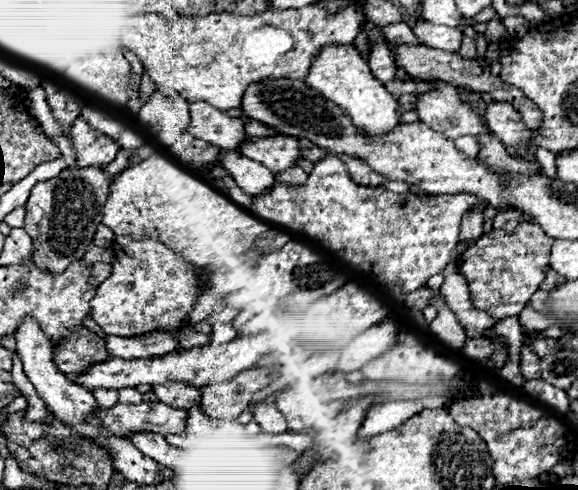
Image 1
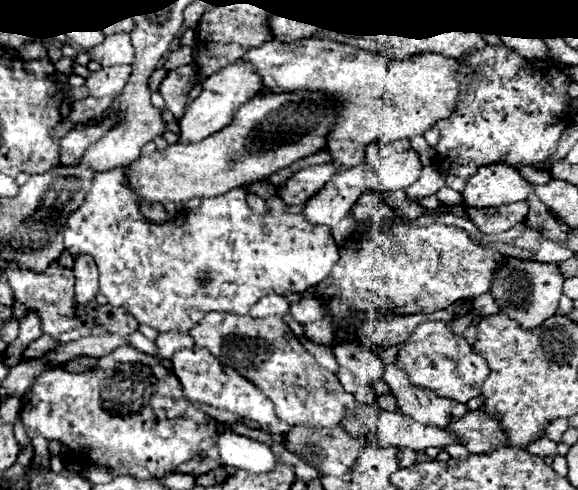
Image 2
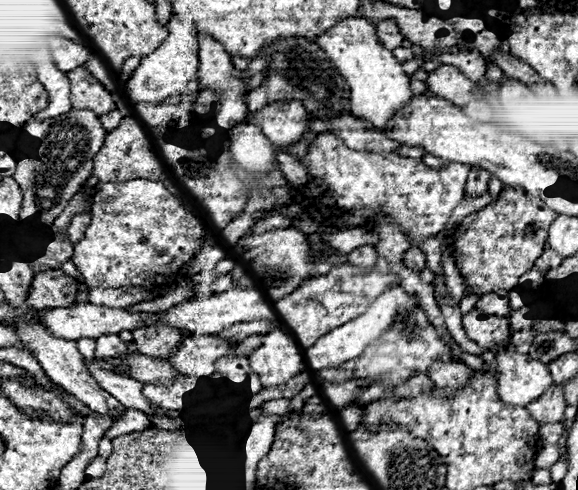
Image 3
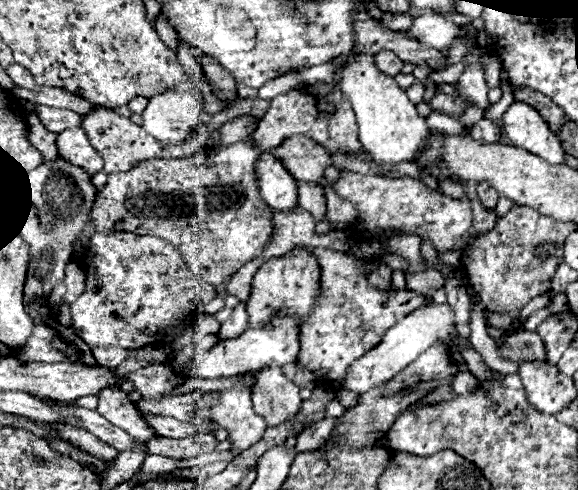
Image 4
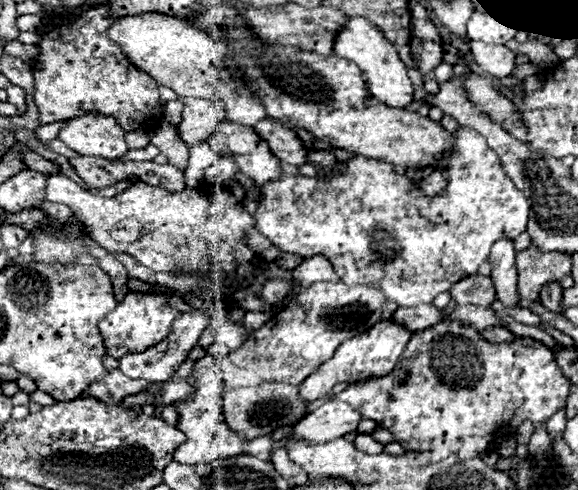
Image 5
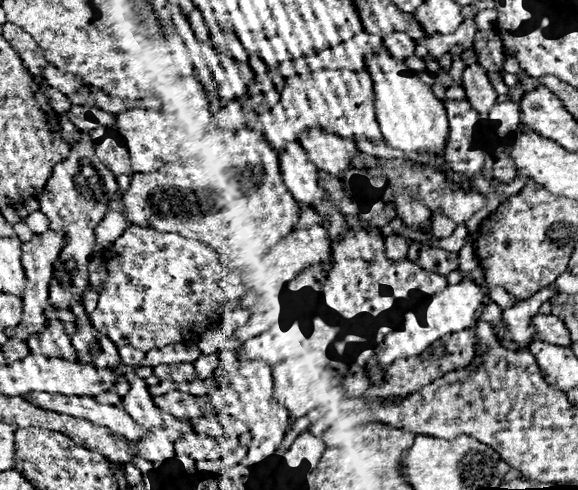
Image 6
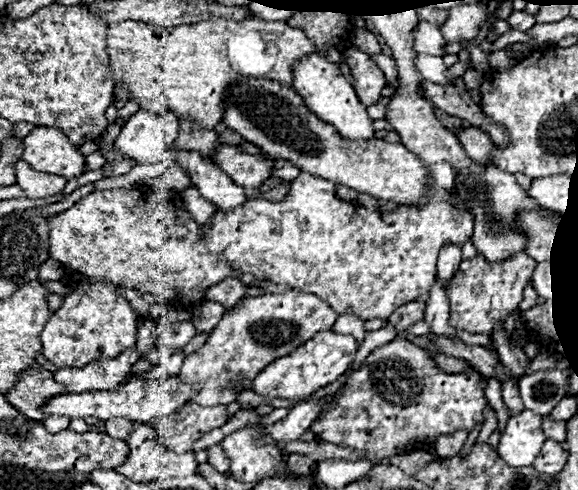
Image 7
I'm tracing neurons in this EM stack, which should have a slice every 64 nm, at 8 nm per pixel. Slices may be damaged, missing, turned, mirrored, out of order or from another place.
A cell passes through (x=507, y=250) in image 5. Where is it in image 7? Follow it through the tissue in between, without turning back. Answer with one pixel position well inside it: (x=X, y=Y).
(x=450, y=258)

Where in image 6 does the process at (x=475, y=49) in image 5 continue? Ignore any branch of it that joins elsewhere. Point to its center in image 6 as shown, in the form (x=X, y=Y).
(x=443, y=14)

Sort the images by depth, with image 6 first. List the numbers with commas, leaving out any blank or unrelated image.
6, 4, 3, 1, 7, 2, 5

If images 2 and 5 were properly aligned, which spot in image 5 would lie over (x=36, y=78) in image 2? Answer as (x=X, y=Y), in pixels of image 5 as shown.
(x=563, y=56)

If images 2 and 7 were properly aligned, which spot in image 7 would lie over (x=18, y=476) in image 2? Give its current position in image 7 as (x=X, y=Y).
(x=500, y=476)

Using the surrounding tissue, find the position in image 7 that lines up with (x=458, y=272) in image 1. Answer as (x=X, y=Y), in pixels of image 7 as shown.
(x=439, y=290)

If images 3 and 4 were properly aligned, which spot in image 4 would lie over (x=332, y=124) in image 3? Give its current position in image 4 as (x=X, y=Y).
(x=346, y=151)

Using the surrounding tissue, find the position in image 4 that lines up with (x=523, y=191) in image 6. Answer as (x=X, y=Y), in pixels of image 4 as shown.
(x=506, y=208)

